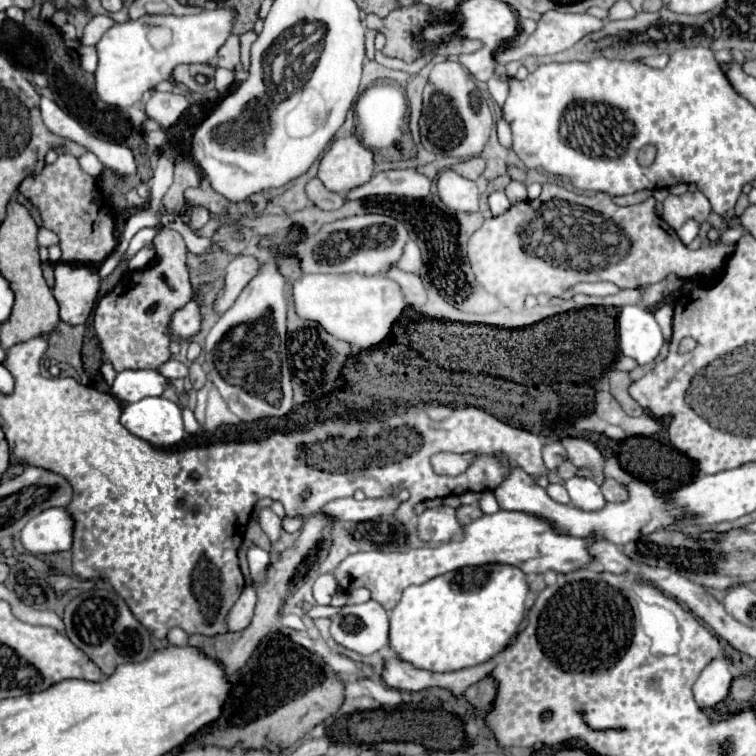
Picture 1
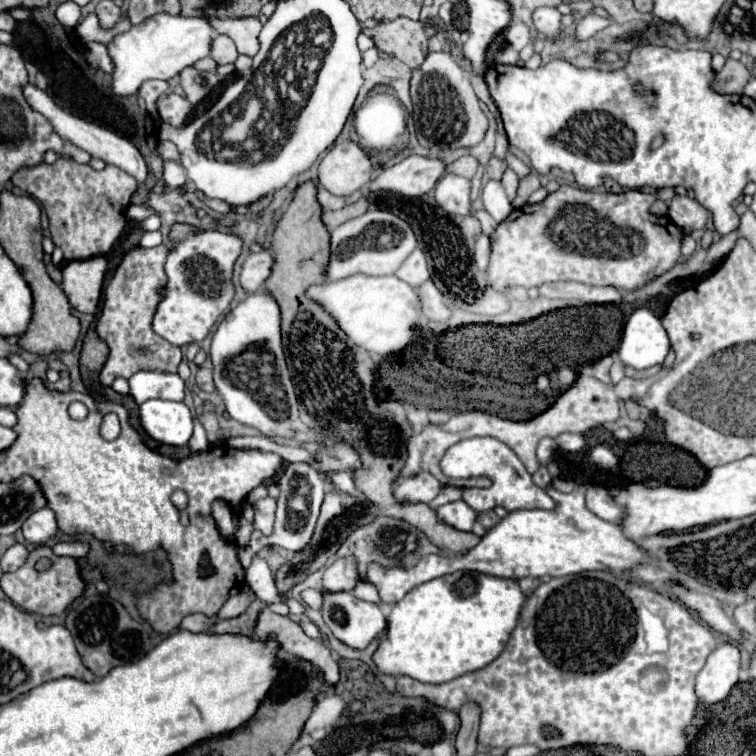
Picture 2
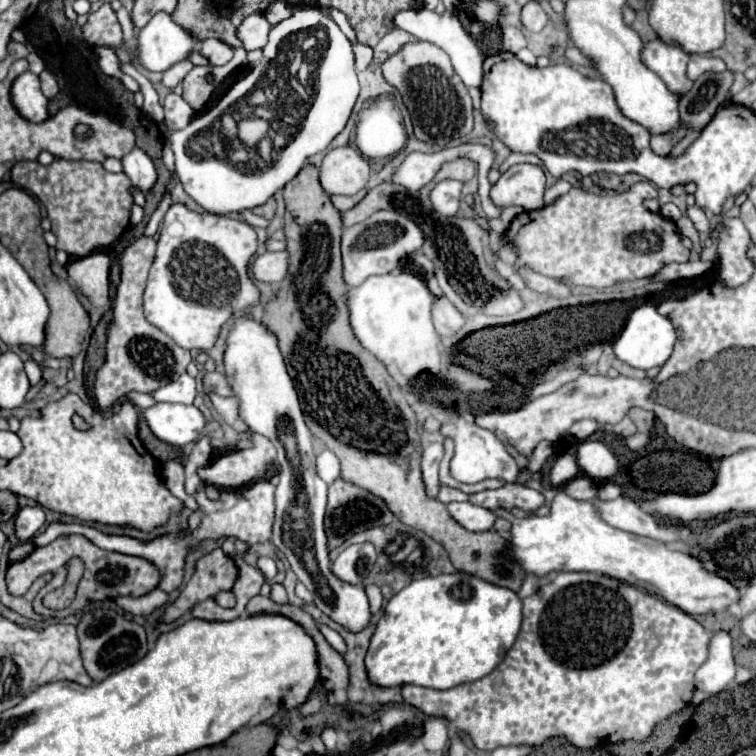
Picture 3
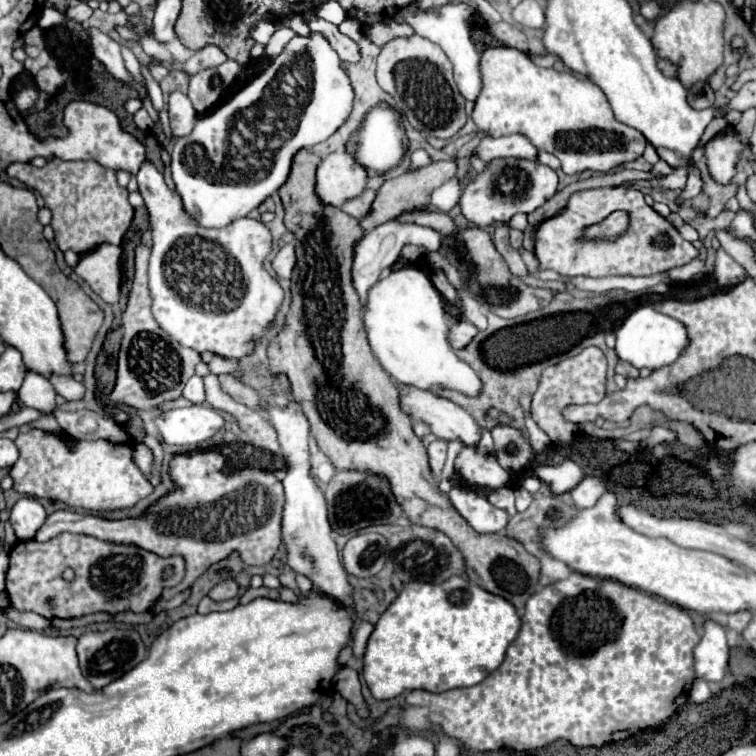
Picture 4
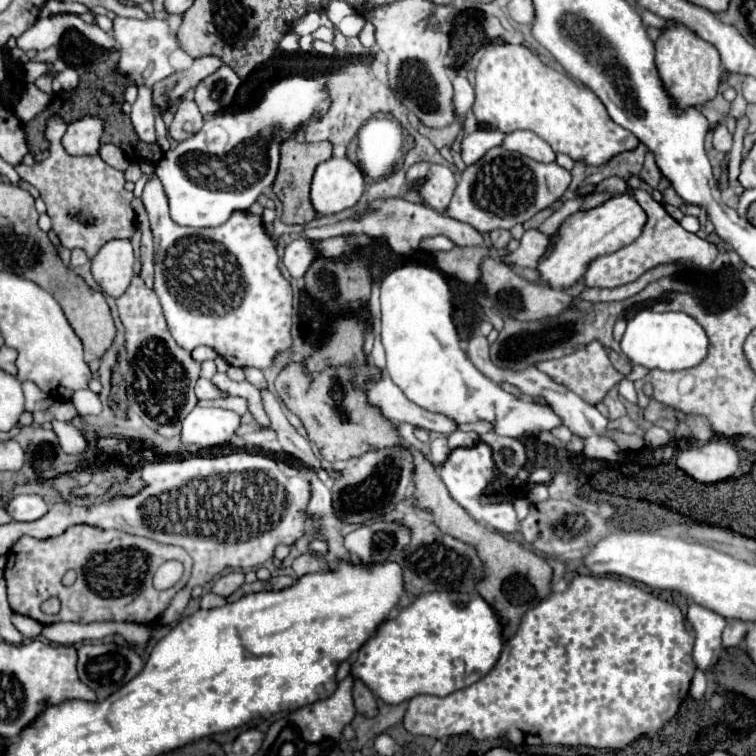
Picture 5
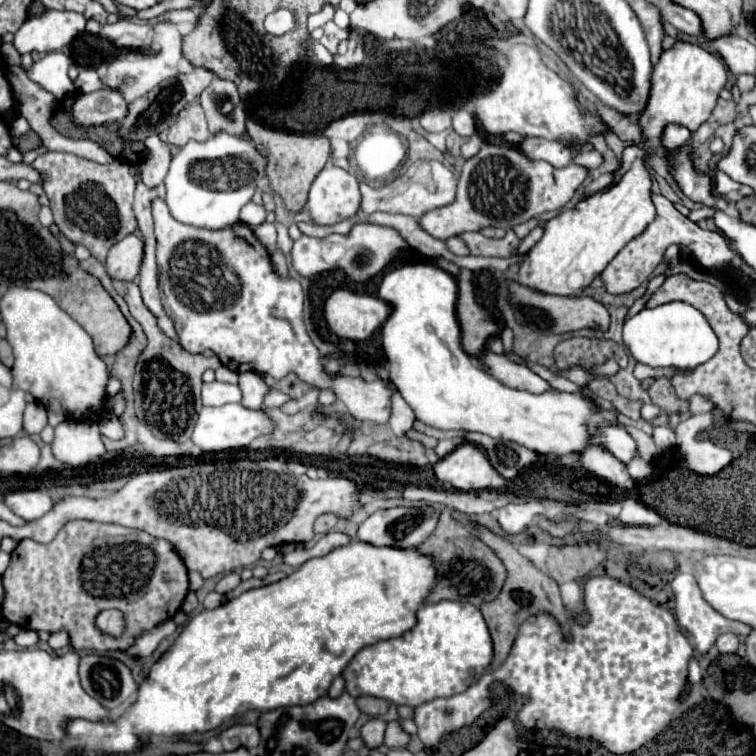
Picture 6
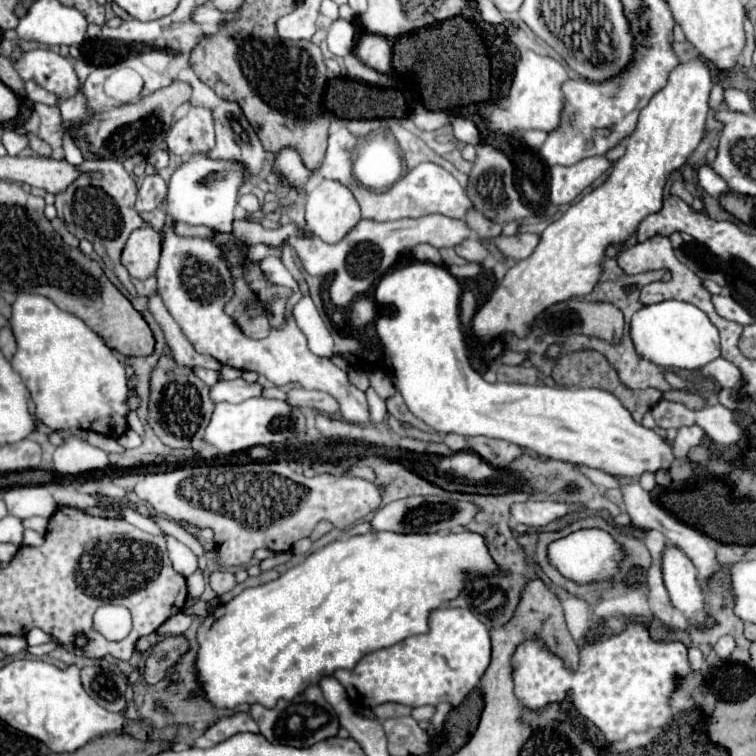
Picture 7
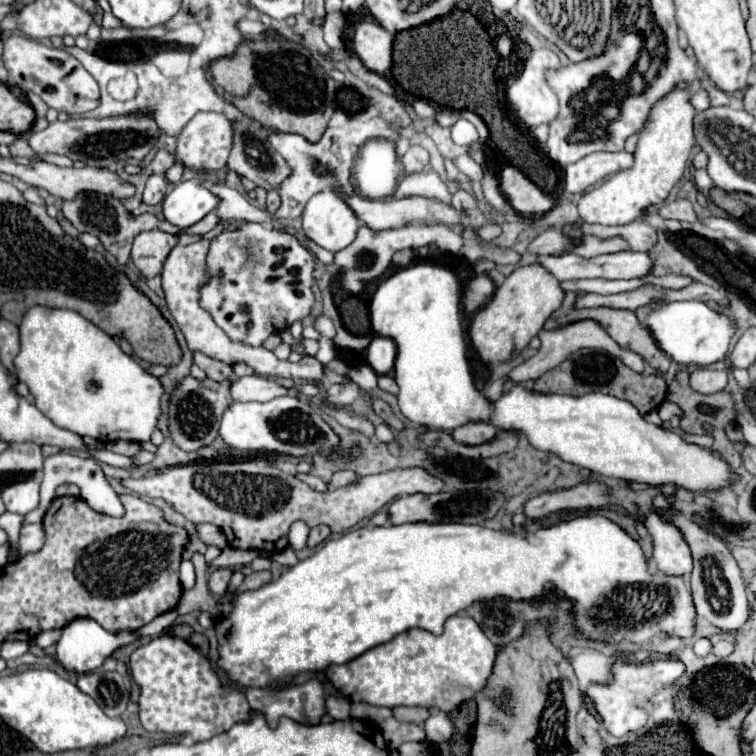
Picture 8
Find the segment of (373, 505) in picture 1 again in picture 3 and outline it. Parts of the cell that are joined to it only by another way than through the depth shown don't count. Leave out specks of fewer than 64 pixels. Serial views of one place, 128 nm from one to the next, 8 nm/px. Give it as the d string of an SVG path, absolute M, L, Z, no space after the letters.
M434 442L424 448L422 452L422 480L426 486L426 494L430 498L436 498L440 492L440 482L438 482L438 464L442 460L444 448L440 442Z

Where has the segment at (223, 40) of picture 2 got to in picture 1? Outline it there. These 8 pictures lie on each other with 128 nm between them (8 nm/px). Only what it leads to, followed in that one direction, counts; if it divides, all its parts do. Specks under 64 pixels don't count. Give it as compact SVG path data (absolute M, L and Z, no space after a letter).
M230 36L224 44L224 48L220 48L218 52L218 58L216 58L218 66L220 68L228 68L228 70L234 70L240 62L240 38L238 36Z

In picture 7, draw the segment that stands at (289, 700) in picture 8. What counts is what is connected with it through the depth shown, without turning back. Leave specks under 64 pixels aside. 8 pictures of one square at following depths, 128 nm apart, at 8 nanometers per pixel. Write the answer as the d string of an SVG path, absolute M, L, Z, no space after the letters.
M310 686L306 688L300 696L294 700L280 700L276 708L268 710L260 704L254 704L250 708L252 718L260 726L260 734L270 742L270 744L284 744L284 746L294 746L294 748L310 748L316 742L328 740L338 736L340 730L340 720L334 708L324 700L320 686Z

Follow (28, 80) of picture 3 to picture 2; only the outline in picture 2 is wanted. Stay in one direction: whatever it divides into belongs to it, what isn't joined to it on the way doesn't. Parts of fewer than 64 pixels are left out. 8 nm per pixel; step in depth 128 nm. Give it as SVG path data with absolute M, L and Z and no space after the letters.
M28 84L28 86L24 88L24 96L26 96L28 104L32 104L32 108L34 108L36 112L40 112L40 114L52 124L52 128L58 132L60 138L64 138L64 140L76 144L78 148L86 150L92 158L98 158L98 160L102 160L102 162L106 162L106 164L114 164L114 166L126 170L126 172L132 174L138 182L144 182L144 180L146 180L146 174L148 174L146 162L144 162L142 154L138 152L138 148L136 148L128 138L122 138L122 136L118 136L118 134L112 132L112 130L106 130L106 128L102 128L102 126L98 126L98 124L92 124L92 122L88 122L88 120L84 120L84 118L78 118L78 116L74 116L74 114L70 114L70 112L64 112L60 106L56 106L56 102L54 102L44 90L36 88L34 84Z

